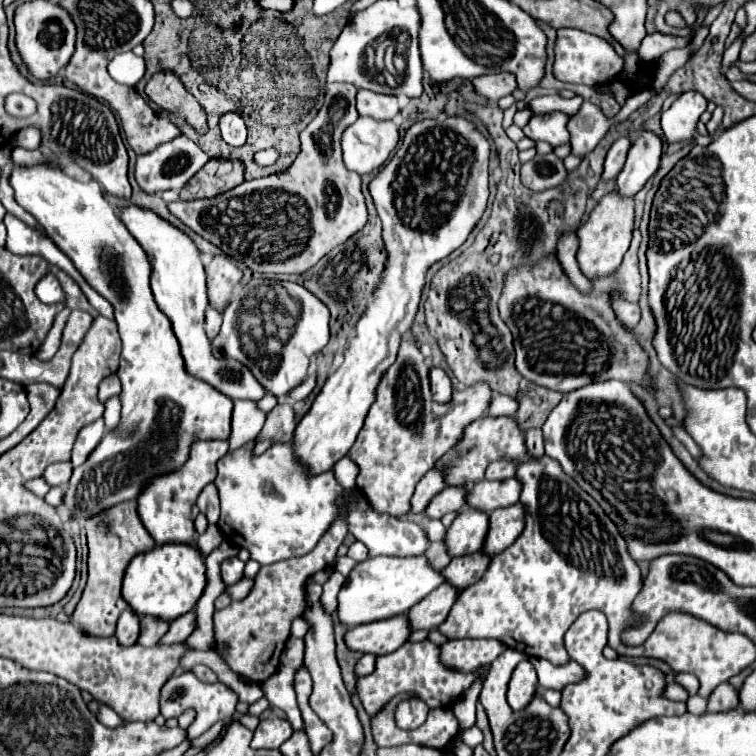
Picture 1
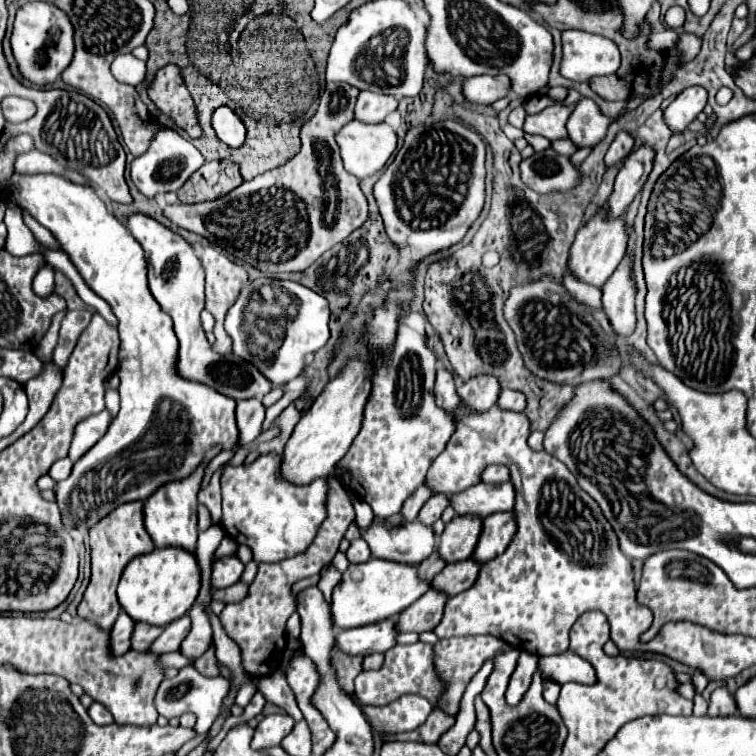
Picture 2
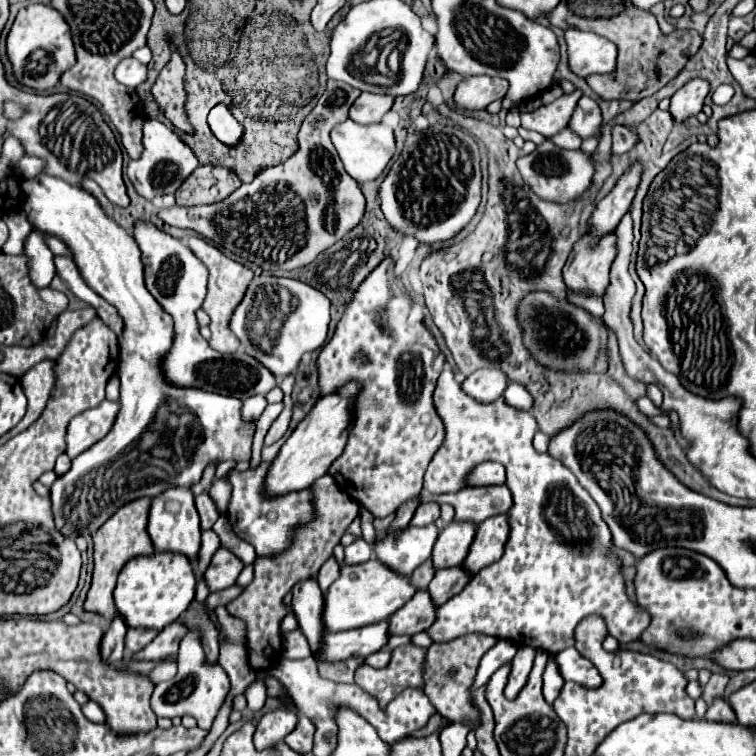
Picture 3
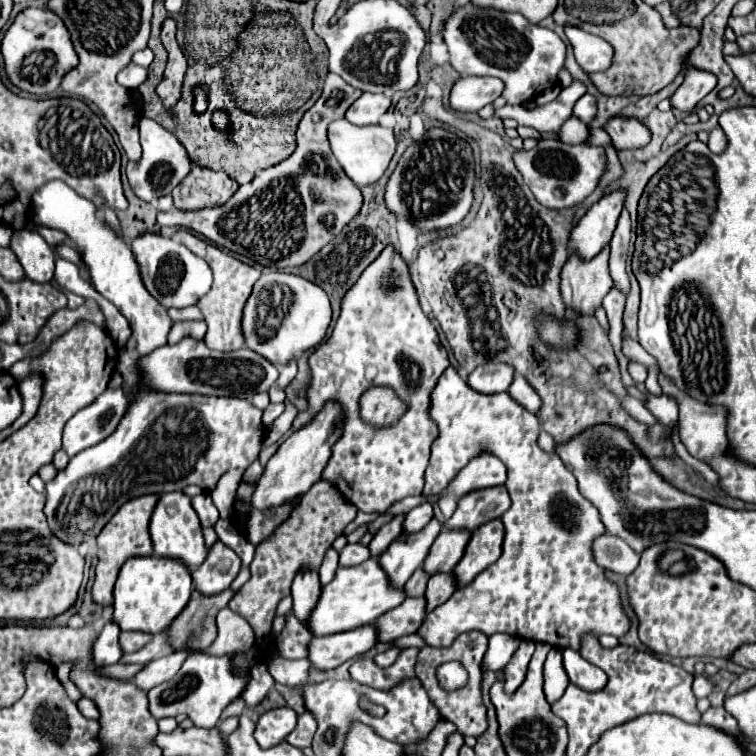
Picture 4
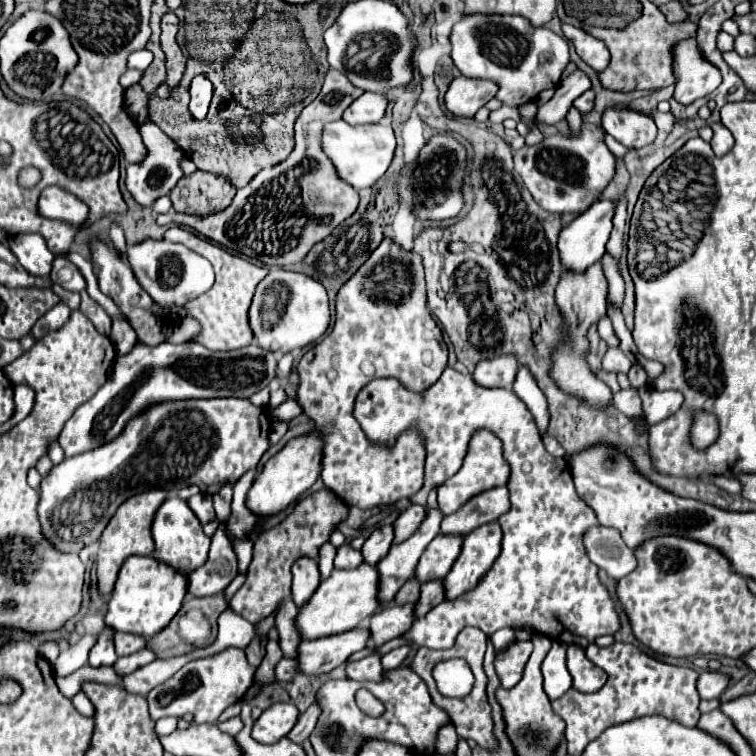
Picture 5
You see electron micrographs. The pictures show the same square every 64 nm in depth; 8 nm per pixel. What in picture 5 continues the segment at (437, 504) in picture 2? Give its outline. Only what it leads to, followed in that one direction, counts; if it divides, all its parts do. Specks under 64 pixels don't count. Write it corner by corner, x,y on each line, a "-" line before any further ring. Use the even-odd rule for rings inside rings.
412,504
410,508
406,508
396,520
394,520
394,540
392,544
400,544
404,540
408,540
412,536
412,532
416,532
416,528
420,526
420,520
424,520
424,506
416,506

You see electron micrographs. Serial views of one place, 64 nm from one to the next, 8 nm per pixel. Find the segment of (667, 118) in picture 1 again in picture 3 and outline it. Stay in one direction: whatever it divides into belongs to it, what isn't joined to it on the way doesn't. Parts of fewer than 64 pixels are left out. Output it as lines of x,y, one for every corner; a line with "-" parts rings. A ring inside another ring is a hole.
692,78
686,82
672,98
670,110
676,122
682,122
688,116
696,116
702,110
704,98
710,92
710,82
704,78

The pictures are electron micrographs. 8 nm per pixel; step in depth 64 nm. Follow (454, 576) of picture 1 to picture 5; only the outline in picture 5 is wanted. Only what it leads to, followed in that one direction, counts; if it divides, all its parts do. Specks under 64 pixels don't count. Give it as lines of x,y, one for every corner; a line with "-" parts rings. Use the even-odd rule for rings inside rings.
436,580
436,582
428,582
428,584
422,584
420,588
420,598
414,606
414,616
420,618
424,616
430,608
434,608
436,604
440,604
444,600
444,588
442,588
442,580

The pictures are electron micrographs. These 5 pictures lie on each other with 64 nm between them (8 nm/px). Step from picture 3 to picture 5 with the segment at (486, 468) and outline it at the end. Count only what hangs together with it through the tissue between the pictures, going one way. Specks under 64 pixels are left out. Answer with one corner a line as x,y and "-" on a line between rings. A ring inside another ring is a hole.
476,430
470,440
470,446
468,446
464,466
448,482
444,482
438,488
438,506
444,514
452,514
462,504
466,504
470,498
482,494
484,490
492,490
496,486
506,486
508,478
510,478
510,466
504,462
500,438
490,430

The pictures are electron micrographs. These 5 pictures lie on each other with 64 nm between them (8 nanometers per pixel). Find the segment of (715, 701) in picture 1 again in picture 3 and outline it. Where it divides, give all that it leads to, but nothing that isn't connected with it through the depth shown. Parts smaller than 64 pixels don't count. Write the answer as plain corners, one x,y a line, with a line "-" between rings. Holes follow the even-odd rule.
718,698
706,712
704,716
710,722
726,722
726,724
736,724
736,716
732,712
732,708
726,704
726,700

